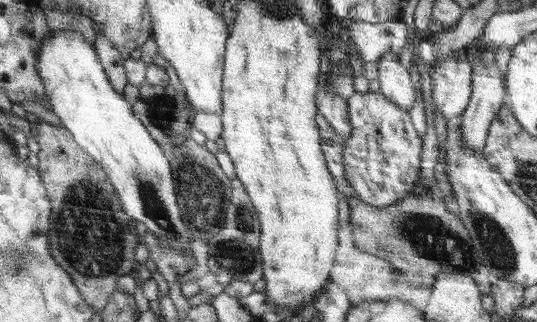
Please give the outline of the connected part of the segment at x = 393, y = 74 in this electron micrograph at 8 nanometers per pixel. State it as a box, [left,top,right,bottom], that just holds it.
[378,55,417,111]

